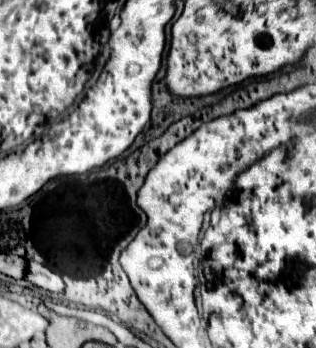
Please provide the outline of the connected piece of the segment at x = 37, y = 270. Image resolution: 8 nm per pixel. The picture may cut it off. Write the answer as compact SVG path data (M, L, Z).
M29 261L29 271L27 271L27 281L45 289L45 291L53 291L53 293L61 293L65 291L65 283L63 279L51 271L49 267L41 265L41 263L35 263L35 261Z

